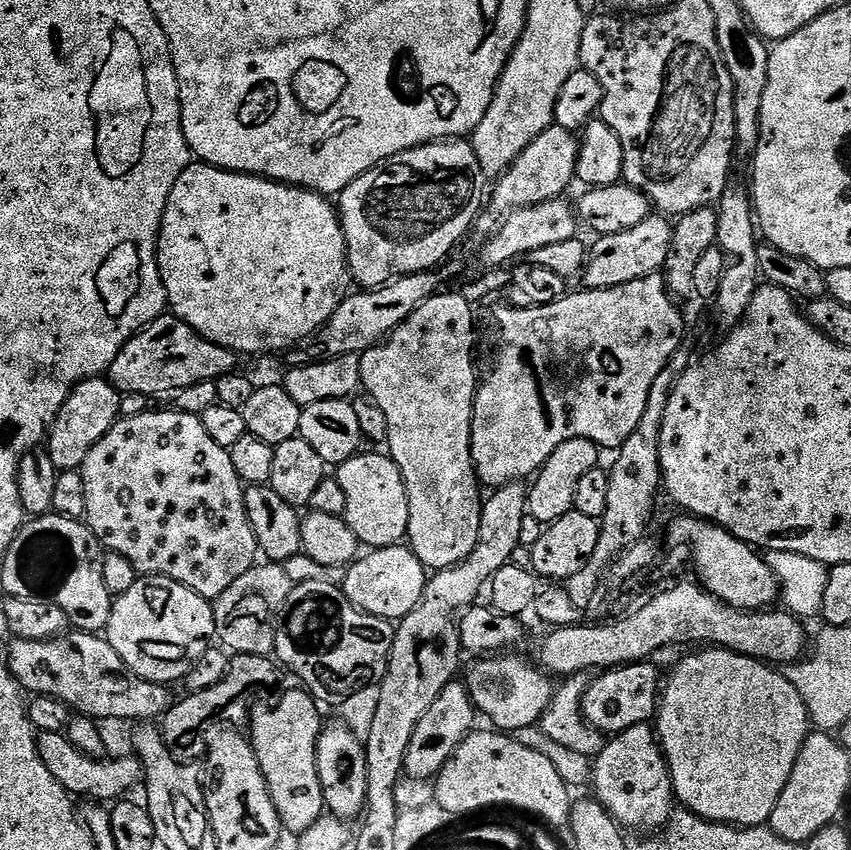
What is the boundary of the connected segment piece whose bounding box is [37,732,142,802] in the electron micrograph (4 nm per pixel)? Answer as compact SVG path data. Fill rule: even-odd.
M43 732L37 737L39 756L46 763L46 768L69 795L90 796L96 800L112 802L121 799L135 783L142 778L142 765L139 759L127 758L95 758L77 750L63 733Z

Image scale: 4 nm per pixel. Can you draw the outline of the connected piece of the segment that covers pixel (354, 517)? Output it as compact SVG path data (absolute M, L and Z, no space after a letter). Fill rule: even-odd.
M361 451L342 462L334 472L334 478L346 494L346 510L343 518L361 545L369 549L389 548L407 537L410 522L410 506L406 498L406 486L398 466L391 455L379 456L379 451Z

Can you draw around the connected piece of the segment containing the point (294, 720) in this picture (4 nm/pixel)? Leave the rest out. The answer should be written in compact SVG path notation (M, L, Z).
M307 691L288 692L273 708L260 712L252 720L250 739L260 763L270 798L280 815L280 823L293 834L305 832L325 815L324 795L316 769L316 740L322 719L317 701Z

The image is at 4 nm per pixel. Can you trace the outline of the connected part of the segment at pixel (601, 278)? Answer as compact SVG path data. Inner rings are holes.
M653 214L646 218L646 222L634 226L634 230L622 230L622 234L599 237L593 248L591 245L590 255L582 272L585 285L588 288L611 289L626 282L657 275L664 267L666 254L672 252L673 225L667 222L669 223L663 215Z

